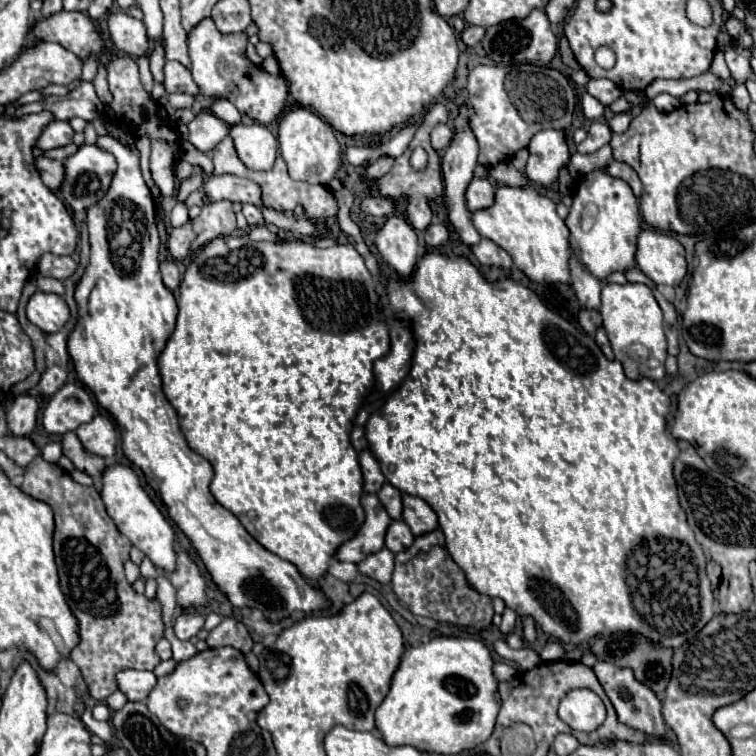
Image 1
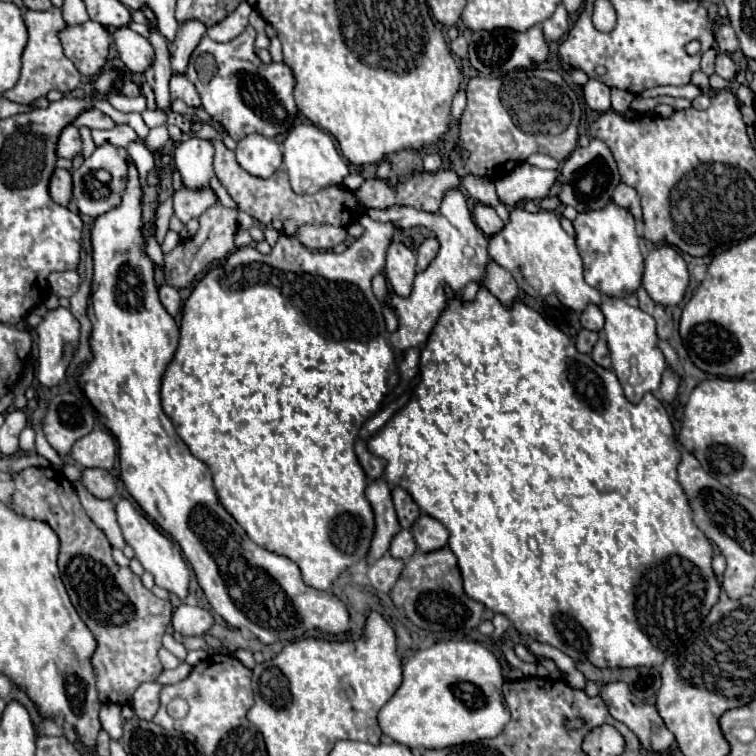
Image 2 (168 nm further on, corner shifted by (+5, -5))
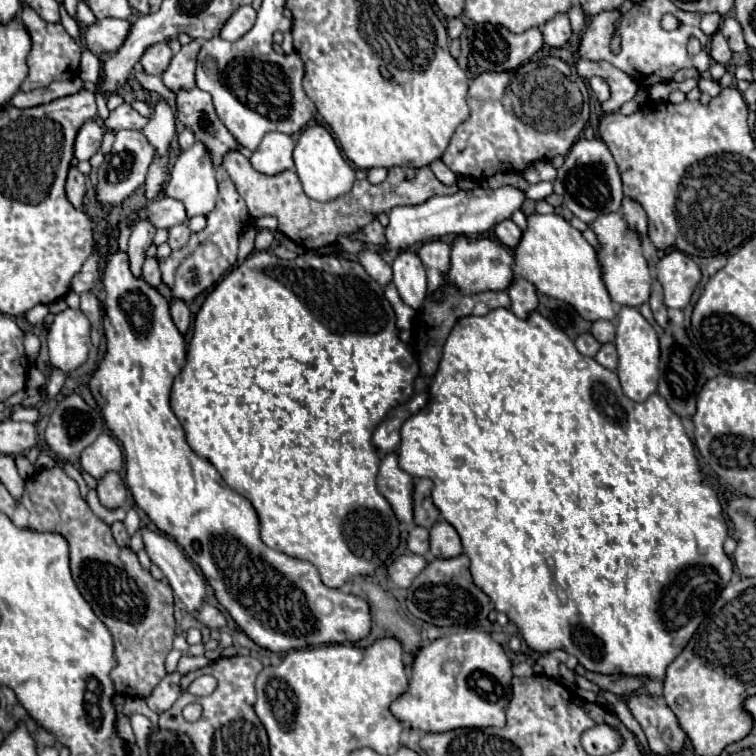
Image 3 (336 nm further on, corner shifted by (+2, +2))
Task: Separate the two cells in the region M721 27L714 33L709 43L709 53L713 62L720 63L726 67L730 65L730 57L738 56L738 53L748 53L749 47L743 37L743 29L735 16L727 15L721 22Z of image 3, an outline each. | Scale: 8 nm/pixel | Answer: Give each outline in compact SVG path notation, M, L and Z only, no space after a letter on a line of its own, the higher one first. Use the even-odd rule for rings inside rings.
M731 14L725 16L720 26L720 33L726 39L734 55L738 56L738 53L744 53L744 51L748 53L749 47L743 37L743 29L741 29L740 22L736 21L735 16Z
M720 30L717 33L714 33L711 37L711 42L709 43L709 53L713 62L720 63L726 67L730 65L730 57L735 57L733 51L731 51L729 44L726 42L726 39L720 33Z

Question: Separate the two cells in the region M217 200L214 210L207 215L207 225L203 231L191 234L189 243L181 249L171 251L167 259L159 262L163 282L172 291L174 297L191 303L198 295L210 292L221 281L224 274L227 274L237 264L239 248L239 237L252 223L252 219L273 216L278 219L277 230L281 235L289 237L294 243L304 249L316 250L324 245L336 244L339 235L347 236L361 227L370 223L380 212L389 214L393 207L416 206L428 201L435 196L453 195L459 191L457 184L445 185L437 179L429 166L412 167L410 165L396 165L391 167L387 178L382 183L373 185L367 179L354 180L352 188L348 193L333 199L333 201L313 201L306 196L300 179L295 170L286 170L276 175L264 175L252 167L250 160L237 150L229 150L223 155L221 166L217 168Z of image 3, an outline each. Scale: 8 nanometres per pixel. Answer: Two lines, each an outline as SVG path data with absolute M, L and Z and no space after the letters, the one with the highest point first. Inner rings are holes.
M237 150L223 155L221 168L236 186L236 191L248 208L252 219L273 216L278 219L277 230L304 249L316 250L324 245L336 244L339 235L347 236L370 223L380 212L389 214L393 207L416 206L435 196L453 195L459 191L457 184L445 185L437 179L429 166L391 167L382 183L373 185L367 179L354 180L348 193L333 201L313 201L306 196L295 170L276 175L264 175L252 167L250 160Z
M217 168L217 200L214 210L207 215L207 225L203 231L191 234L189 243L181 249L171 251L167 259L159 262L163 282L174 297L191 303L198 295L210 292L237 264L239 237L252 223L244 199L236 191L223 168Z

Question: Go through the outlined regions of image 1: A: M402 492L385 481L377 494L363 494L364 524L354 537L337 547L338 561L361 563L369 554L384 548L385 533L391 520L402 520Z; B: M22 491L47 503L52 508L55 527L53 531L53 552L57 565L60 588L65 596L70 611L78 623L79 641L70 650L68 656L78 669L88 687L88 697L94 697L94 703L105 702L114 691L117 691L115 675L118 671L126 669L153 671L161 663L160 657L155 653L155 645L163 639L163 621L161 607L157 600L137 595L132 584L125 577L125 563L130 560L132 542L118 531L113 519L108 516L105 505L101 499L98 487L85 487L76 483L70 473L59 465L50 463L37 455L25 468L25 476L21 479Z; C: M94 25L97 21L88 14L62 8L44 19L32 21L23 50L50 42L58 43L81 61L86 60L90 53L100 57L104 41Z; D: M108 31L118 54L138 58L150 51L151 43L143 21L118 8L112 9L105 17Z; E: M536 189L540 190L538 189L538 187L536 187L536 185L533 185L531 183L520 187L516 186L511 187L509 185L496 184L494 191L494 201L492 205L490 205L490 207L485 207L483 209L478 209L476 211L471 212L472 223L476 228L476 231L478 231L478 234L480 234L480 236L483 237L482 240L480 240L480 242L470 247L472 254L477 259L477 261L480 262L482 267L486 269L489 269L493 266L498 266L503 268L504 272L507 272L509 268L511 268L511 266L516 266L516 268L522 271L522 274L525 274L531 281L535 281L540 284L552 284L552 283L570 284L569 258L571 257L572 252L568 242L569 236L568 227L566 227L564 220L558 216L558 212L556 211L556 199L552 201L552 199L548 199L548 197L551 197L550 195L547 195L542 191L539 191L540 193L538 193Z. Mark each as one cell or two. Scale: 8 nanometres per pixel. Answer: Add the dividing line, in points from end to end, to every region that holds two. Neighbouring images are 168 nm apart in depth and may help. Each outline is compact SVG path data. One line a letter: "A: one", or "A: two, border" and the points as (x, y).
A: two, border (377, 494), (376, 496), (385, 508), (390, 520)
B: one
C: one
D: one
E: two, border (483, 238), (486, 237), (493, 240), (509, 256), (513, 265)

